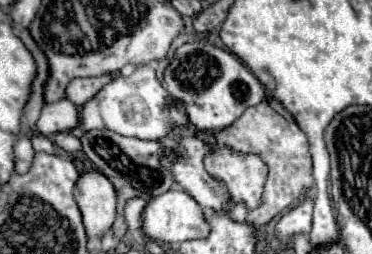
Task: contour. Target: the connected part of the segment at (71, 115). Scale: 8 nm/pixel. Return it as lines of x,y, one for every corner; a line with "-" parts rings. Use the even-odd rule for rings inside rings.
60,99
58,103
46,103
40,119
38,119
38,129
42,135
54,135
54,133
62,133
62,131
72,131
74,127
78,127
80,117
78,117
78,107
68,101
68,99

